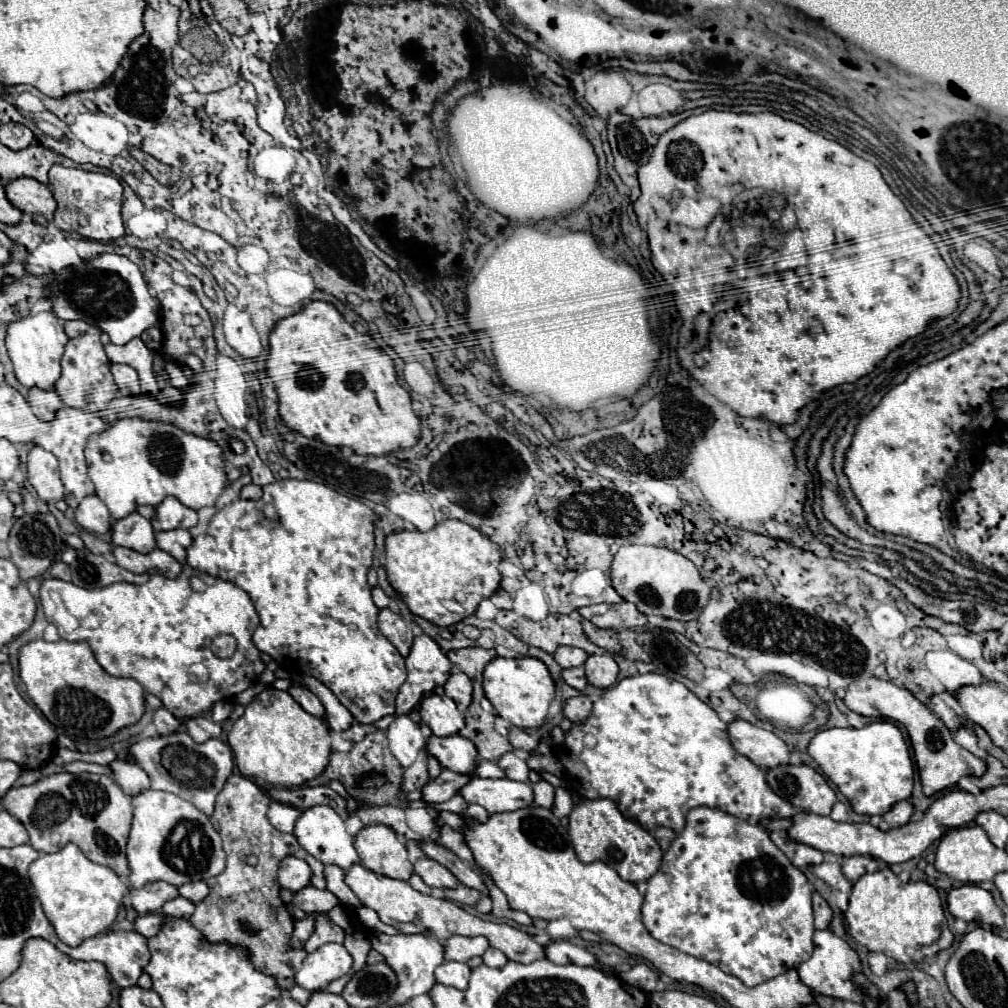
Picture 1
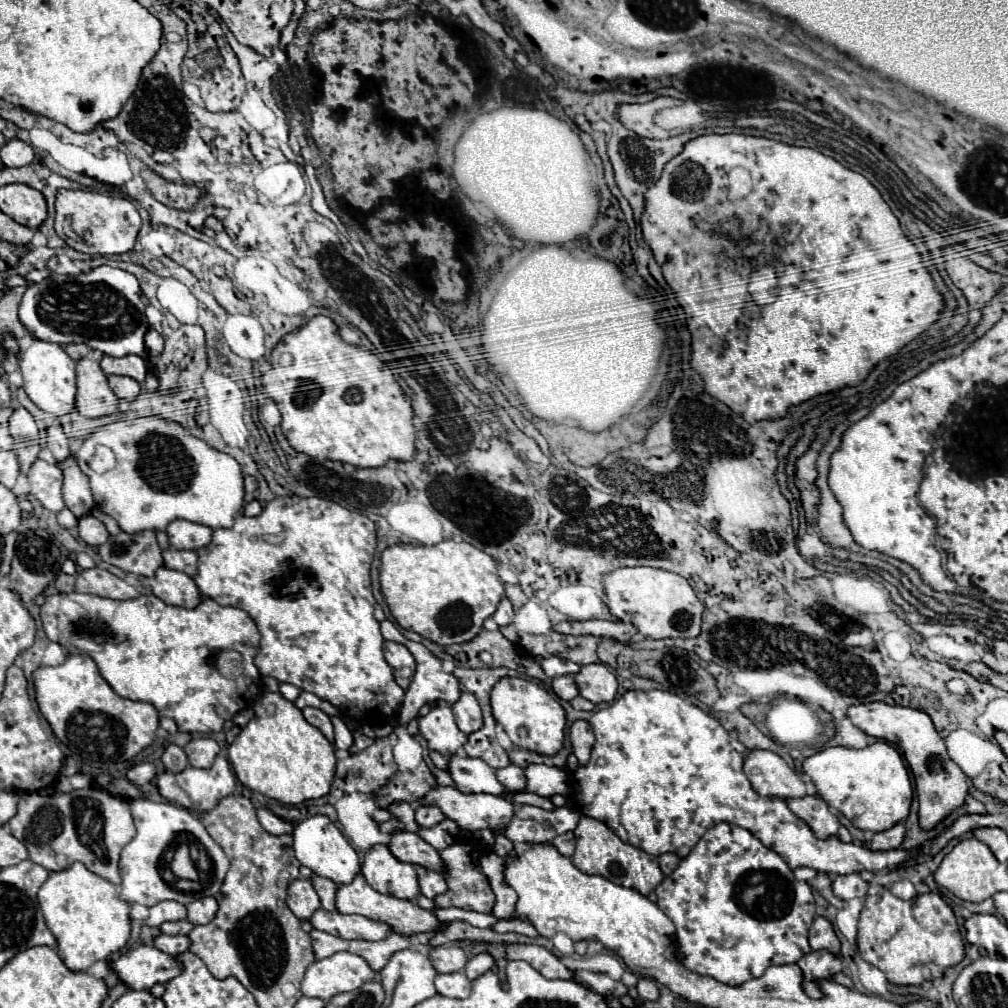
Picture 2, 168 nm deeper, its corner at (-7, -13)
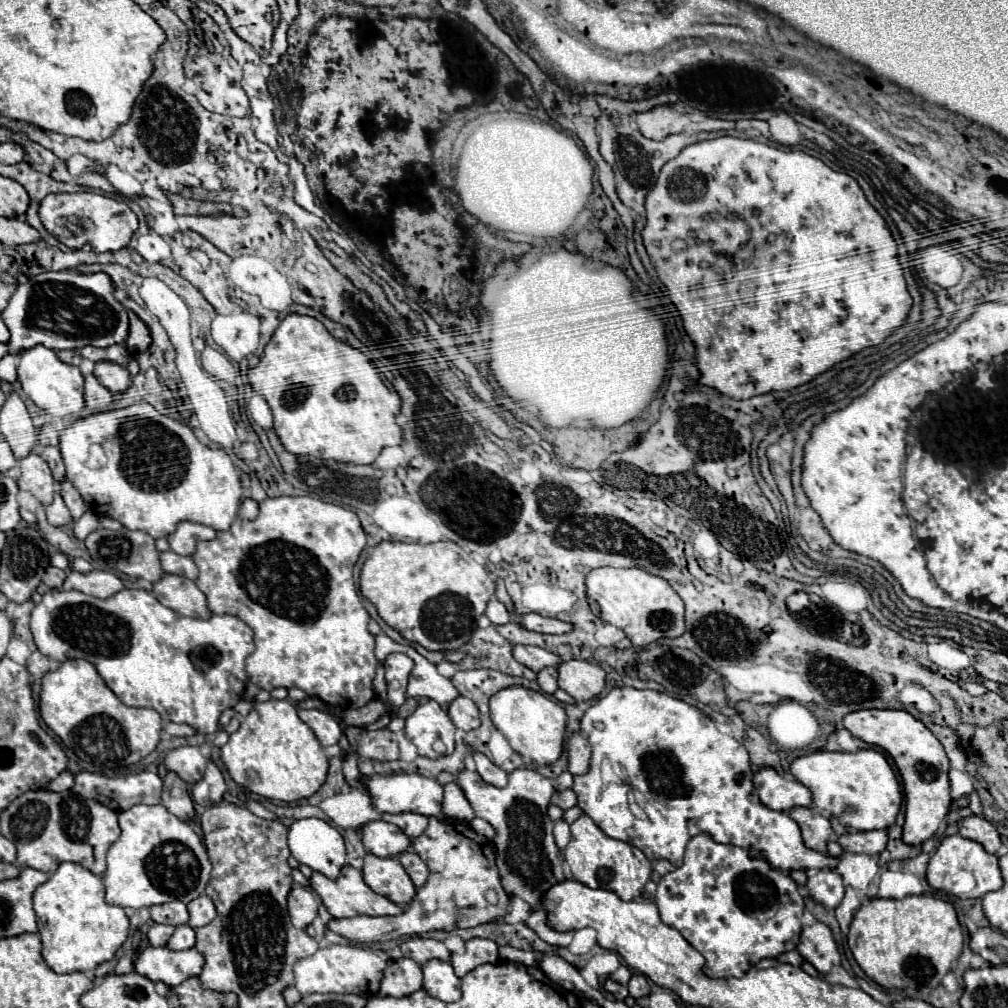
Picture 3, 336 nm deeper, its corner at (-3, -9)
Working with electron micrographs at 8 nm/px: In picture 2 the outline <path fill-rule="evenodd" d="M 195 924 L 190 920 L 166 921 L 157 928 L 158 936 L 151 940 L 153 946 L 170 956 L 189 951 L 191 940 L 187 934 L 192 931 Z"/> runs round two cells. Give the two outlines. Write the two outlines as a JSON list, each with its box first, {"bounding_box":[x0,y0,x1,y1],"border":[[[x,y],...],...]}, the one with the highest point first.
[{"bounding_box":[157,919,195,935],"border":[[[183,919],[179,921],[166,921],[157,930],[168,935],[187,935],[194,926],[195,924],[192,924],[190,920]]]},{"bounding_box":[151,932,191,956],"border":[[[161,932],[156,933],[158,936],[151,940],[153,946],[170,956],[189,951],[191,940],[188,935],[168,935]]]}]

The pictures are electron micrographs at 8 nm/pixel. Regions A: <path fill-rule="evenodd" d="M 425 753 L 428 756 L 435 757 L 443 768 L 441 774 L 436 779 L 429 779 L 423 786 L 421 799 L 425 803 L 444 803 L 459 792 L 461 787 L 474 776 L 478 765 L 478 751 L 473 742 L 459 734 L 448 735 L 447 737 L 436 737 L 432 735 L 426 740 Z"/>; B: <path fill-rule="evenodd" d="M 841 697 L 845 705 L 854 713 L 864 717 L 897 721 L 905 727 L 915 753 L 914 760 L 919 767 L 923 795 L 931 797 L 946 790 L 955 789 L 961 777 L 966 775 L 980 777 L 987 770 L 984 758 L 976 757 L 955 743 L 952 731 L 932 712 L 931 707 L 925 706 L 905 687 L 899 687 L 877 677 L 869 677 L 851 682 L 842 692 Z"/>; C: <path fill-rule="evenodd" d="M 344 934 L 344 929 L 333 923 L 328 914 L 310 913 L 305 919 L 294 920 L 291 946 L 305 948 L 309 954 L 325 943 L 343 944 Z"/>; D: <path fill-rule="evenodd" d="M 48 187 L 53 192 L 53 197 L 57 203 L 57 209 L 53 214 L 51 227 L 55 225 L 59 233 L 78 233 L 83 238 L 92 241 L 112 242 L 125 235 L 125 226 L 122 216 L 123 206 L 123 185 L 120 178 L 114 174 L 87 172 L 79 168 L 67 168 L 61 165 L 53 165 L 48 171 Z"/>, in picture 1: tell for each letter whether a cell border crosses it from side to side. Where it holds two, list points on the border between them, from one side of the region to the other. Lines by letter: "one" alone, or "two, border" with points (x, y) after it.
A: two, border (443, 768), (458, 773), (472, 776)
B: one
C: two, border (316, 915), (313, 918), (314, 927), (304, 942), (304, 947)
D: one

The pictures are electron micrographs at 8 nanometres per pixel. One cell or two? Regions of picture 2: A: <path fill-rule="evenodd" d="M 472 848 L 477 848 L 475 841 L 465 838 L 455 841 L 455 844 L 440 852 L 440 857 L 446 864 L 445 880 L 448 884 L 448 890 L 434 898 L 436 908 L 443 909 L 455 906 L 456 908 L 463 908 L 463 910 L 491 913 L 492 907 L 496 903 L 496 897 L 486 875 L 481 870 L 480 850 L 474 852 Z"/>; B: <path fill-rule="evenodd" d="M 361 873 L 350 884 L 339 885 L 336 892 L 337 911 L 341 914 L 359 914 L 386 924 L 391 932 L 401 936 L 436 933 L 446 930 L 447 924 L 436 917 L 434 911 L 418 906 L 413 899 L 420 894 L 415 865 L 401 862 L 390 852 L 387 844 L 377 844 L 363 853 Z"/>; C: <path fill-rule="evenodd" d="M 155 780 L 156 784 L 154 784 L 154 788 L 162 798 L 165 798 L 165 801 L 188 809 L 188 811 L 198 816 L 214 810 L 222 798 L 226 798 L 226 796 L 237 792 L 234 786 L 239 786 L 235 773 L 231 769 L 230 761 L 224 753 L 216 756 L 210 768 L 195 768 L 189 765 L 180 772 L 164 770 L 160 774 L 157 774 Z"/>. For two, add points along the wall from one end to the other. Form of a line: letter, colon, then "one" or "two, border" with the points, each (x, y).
A: one
B: two, border (361, 872), (361, 875), (377, 891), (412, 900)
C: one

